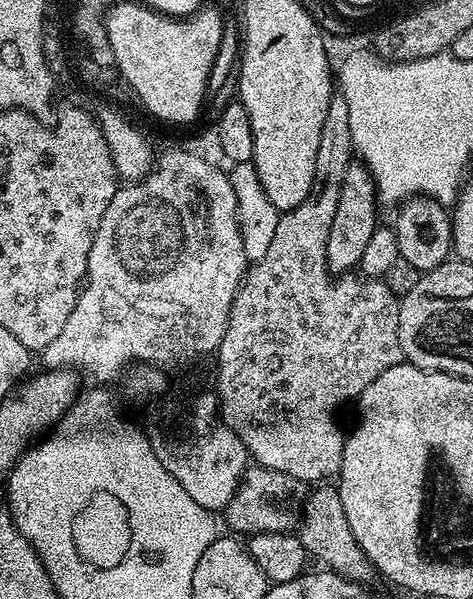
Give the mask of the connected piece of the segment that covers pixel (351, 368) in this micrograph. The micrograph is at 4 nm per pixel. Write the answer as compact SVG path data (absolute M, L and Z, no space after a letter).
M337 92L334 93L331 104L327 108L327 120L323 120L323 128L321 129L321 135L319 136L319 152L315 156L315 180L313 181L311 192L307 196L307 200L303 200L303 204L299 204L294 210L284 211L284 213L278 217L277 227L275 228L275 237L271 239L271 245L267 248L267 256L263 256L263 260L252 263L252 265L246 269L245 279L241 281L241 287L237 289L237 295L231 304L231 312L229 313L229 319L227 320L227 332L223 332L223 340L215 351L215 359L217 358L217 386L215 385L215 393L217 395L217 401L221 403L221 417L231 428L231 432L235 432L235 436L239 436L239 440L243 440L245 450L249 453L250 459L252 459L256 465L266 466L275 472L287 472L287 476L295 476L295 480L299 480L300 482L304 482L306 484L321 484L326 480L336 479L341 473L341 465L343 464L343 448L345 447L346 435L344 433L341 434L340 428L337 427L337 409L339 409L340 406L347 405L349 401L350 405L350 403L352 403L354 400L360 398L363 388L367 388L367 384L371 384L371 380L375 380L375 376L379 376L383 372L387 372L387 368L397 366L403 360L401 345L399 344L399 308L401 307L401 304L398 295L393 294L387 283L380 278L358 276L353 272L340 276L334 276L330 274L329 261L325 258L327 256L327 236L331 232L333 221L335 220L335 208L339 204L339 192L343 188L345 173L347 172L347 168L349 167L350 161L354 157L354 154L354 144L351 140L351 115L347 112L347 100L345 99L344 95L342 95L340 92Z

